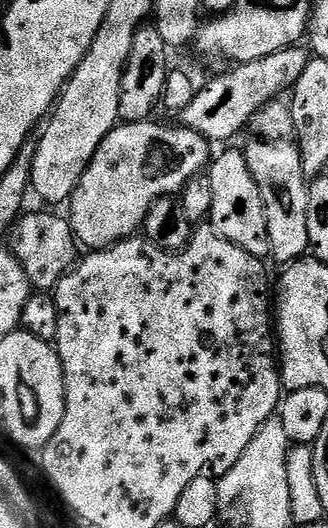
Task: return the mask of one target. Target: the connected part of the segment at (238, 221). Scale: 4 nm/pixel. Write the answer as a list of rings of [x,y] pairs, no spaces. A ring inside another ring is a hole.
[[[233,146],[226,152],[221,152],[212,157],[211,163],[207,168],[207,175],[211,182],[211,210],[209,211],[208,223],[227,242],[239,246],[239,250],[247,250],[247,254],[260,256],[262,258],[269,256],[271,250],[271,237],[267,234],[267,214],[263,206],[263,194],[259,194],[259,186],[255,186],[255,178],[251,178],[251,170],[247,170],[247,158],[244,151],[233,149]]]

